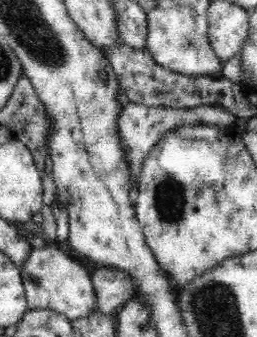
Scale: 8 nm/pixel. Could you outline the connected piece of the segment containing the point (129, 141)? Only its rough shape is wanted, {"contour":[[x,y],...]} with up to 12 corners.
{"contour":[[129,102],[118,135],[137,189],[141,166],[179,126],[234,127],[219,106],[177,109]]}

